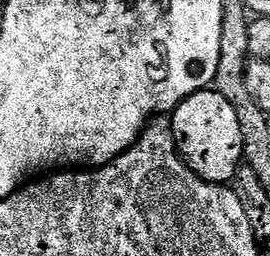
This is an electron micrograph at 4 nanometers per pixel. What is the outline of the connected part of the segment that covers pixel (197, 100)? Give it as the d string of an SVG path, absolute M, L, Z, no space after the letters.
M208 88L185 97L172 110L168 124L178 144L178 153L197 177L212 181L215 185L233 182L244 161L244 135L240 135L240 119L236 119L236 107L228 103L224 95Z

